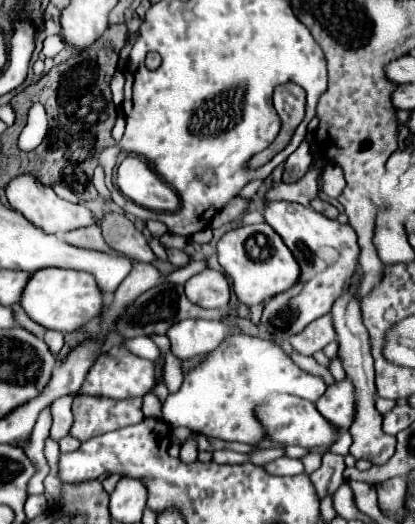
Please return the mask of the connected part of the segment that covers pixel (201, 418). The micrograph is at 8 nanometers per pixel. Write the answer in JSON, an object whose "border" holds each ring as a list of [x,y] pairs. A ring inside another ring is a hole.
{"border":[[[228,336],[220,342],[220,346],[216,346],[198,366],[190,368],[184,374],[184,382],[180,386],[180,390],[176,394],[170,394],[162,406],[162,418],[164,422],[168,422],[170,426],[186,426],[192,432],[210,436],[210,438],[218,438],[224,442],[244,442],[244,444],[260,444],[262,440],[266,440],[266,428],[262,426],[262,422],[256,418],[256,408],[260,406],[260,402],[270,396],[270,394],[292,394],[310,402],[316,402],[326,390],[326,384],[320,376],[308,374],[304,370],[300,370],[286,354],[280,346],[276,346],[274,342],[266,342],[260,338],[250,338],[250,336]]]}

